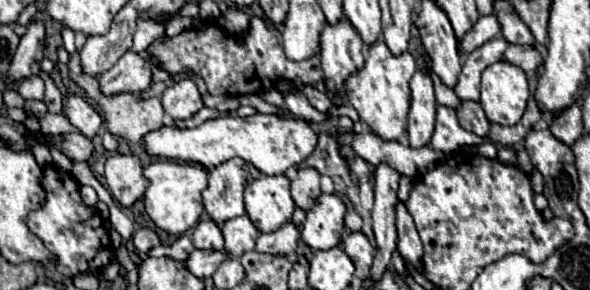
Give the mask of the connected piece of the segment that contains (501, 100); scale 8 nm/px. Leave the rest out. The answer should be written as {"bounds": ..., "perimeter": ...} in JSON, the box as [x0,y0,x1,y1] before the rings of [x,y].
{"bounds":[481,62,529,126],"perimeter":[[[495,62],[481,78],[481,108],[491,124],[513,126],[521,120],[529,100],[527,76],[509,62]]]}

